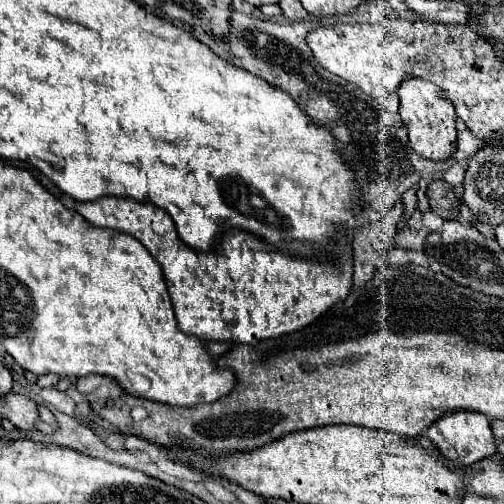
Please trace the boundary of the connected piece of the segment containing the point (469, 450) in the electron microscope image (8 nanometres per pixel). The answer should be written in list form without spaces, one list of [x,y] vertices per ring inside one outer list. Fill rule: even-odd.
[[[457,411],[453,415],[445,415],[445,419],[439,419],[429,427],[429,439],[437,445],[441,455],[449,461],[455,461],[459,465],[473,465],[477,461],[483,461],[491,455],[495,455],[495,439],[491,433],[491,421],[485,415],[477,415],[471,411]]]

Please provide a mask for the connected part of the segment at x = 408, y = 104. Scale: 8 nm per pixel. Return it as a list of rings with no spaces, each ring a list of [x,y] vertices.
[[[407,79],[399,87],[399,115],[409,131],[409,145],[417,155],[431,161],[445,161],[457,151],[457,129],[455,129],[455,107],[445,99],[445,93],[423,79]]]

